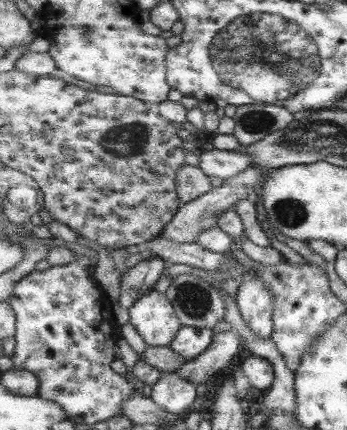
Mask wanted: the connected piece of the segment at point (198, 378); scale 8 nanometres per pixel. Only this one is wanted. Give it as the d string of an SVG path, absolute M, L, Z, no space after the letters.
M234 328L216 333L214 342L204 354L186 362L186 365L174 374L186 380L190 379L195 385L208 383L208 380L216 376L218 372L229 371L232 367L232 358L241 350L240 338Z

